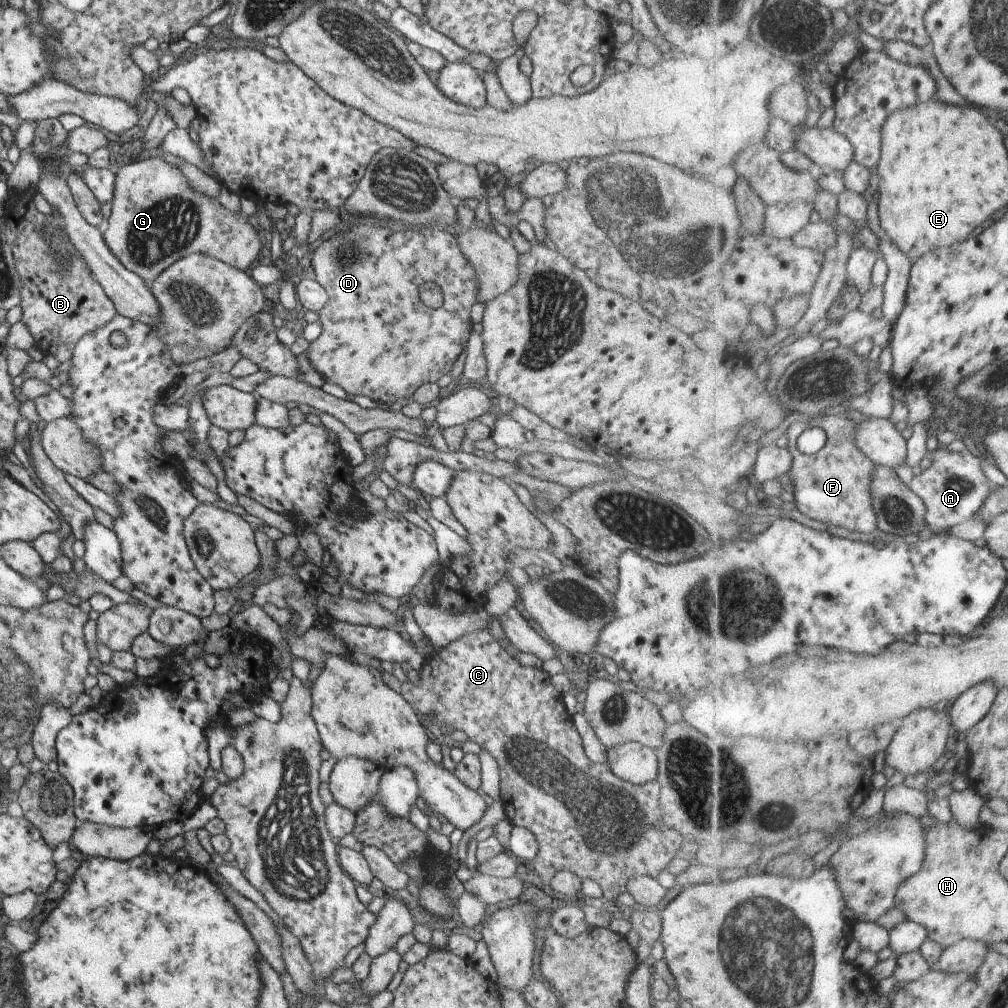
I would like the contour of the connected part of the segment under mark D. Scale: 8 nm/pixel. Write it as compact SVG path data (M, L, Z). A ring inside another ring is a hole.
M360 219L344 220L344 223L337 229L336 235L324 241L315 248L314 254L311 254L310 276L314 278L324 289L327 295L326 303L316 312L320 324L320 332L316 339L308 343L305 350L309 362L313 365L313 370L324 378L324 382L340 386L347 395L363 395L371 398L379 404L402 404L406 398L409 398L425 382L437 382L443 374L447 374L457 360L457 356L466 348L469 335L472 331L472 323L469 319L471 306L478 300L478 282L473 267L467 262L467 259L460 251L455 237L448 234L444 229L437 230L431 227L417 227L407 232L392 232L390 228L384 226L371 226L372 222L361 221ZM433 281L437 288L441 289L442 306L433 310L427 308L425 303L419 300L419 284Z

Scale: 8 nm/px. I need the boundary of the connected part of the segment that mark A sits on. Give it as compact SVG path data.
M939 446L929 454L928 459L929 467L913 476L908 483L911 490L925 503L927 527L933 530L936 528L948 530L955 524L963 524L974 518L993 488L993 483L987 480L987 476L981 470L981 462L983 464L985 462L967 450L956 453L947 451L944 446Z

